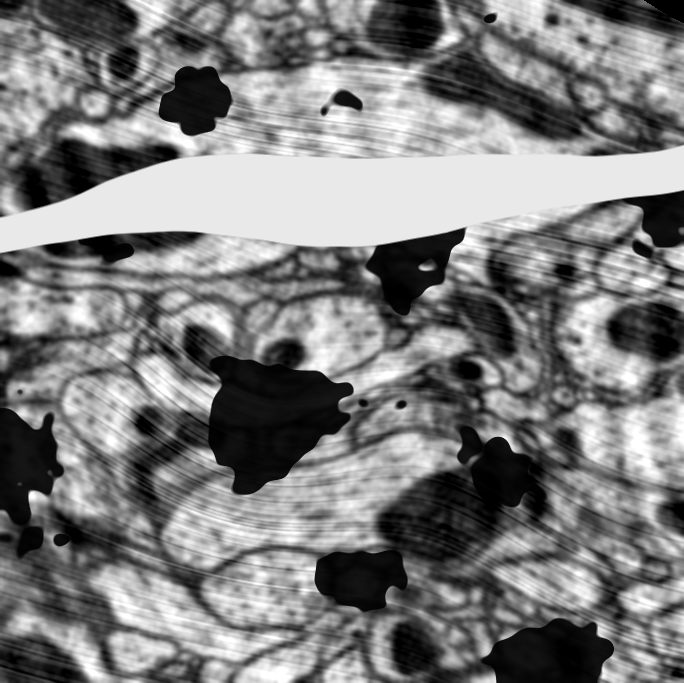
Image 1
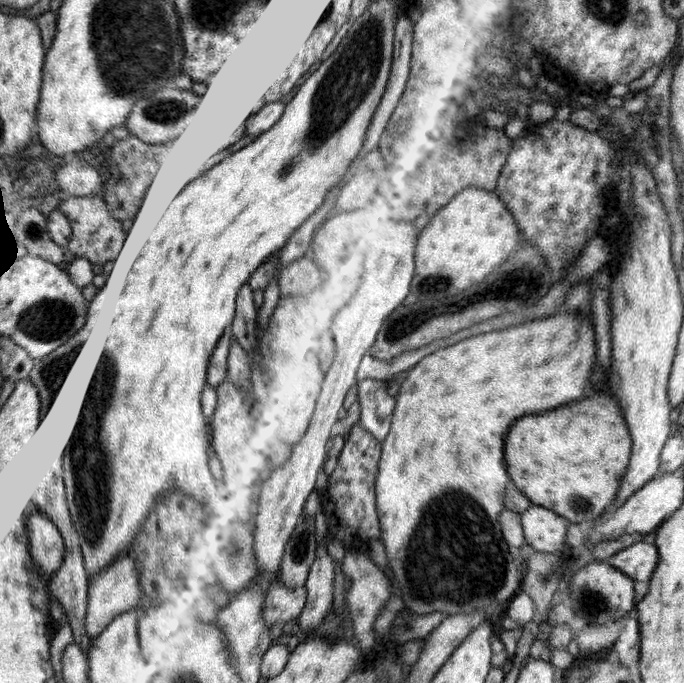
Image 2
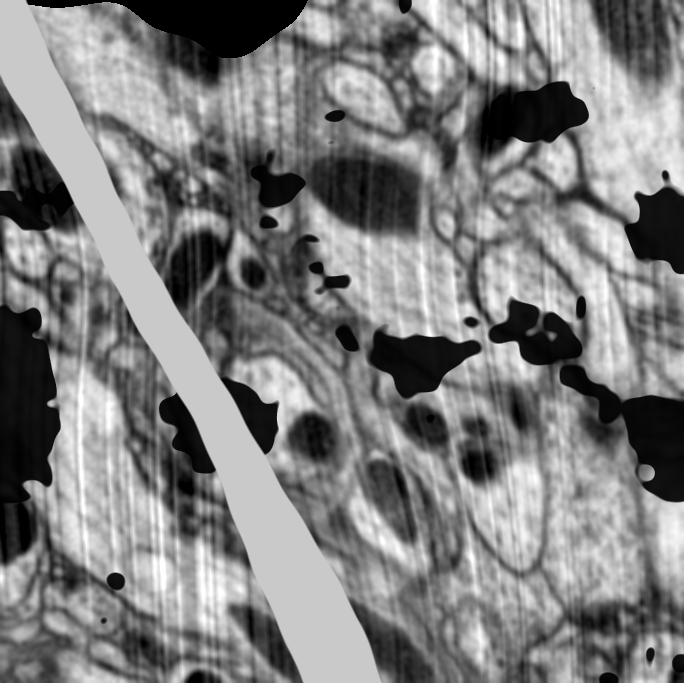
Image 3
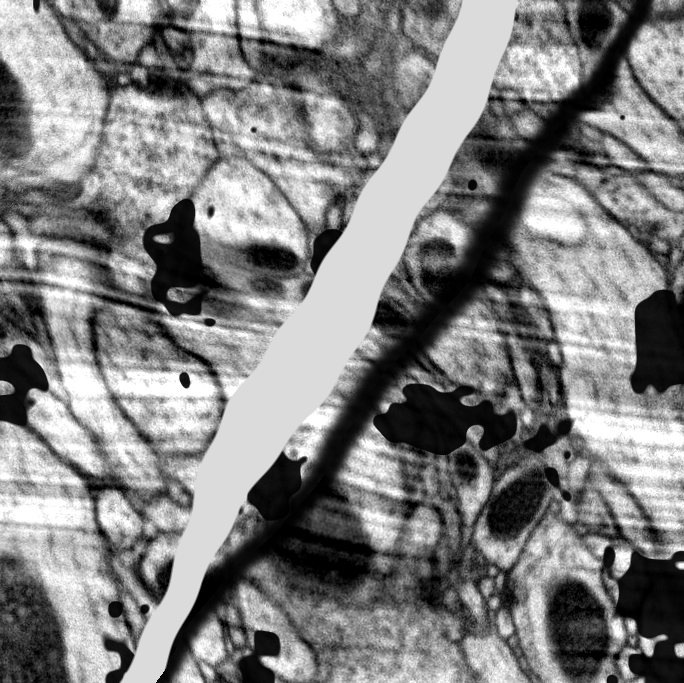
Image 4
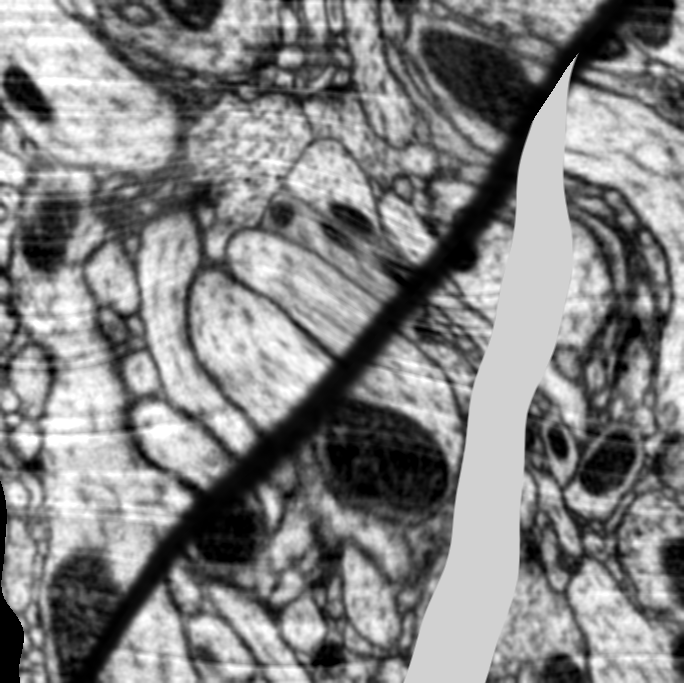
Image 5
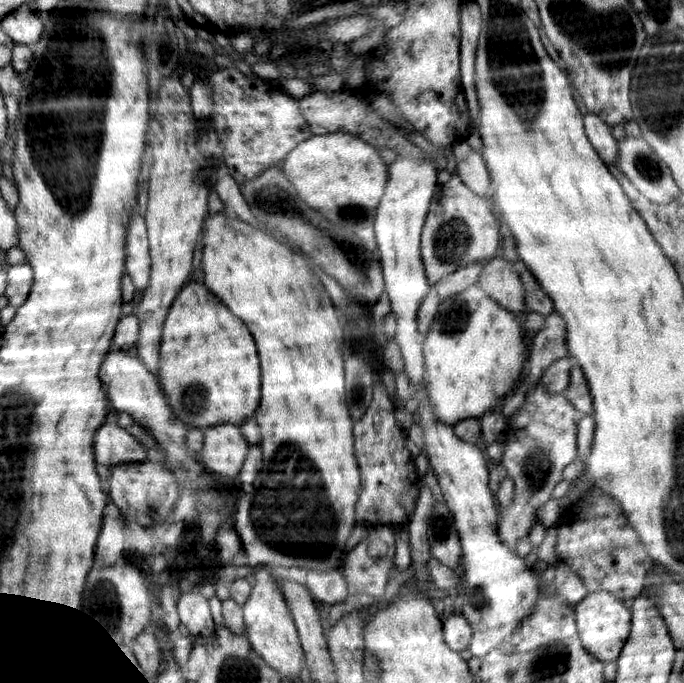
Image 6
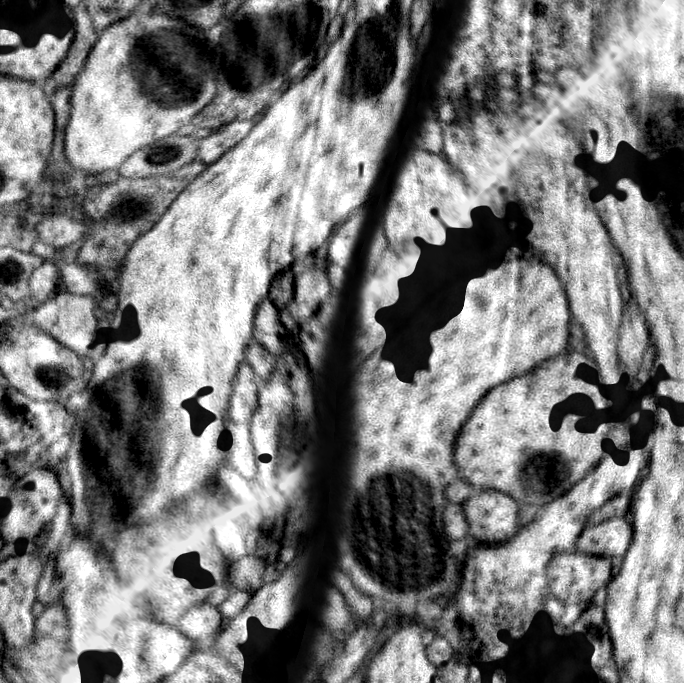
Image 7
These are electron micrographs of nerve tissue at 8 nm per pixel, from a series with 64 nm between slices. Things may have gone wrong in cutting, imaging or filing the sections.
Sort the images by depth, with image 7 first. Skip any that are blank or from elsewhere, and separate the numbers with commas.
7, 6, 2, 1, 5, 3, 4

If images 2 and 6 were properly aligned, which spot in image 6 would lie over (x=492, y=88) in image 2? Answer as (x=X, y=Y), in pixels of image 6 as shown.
(x=331, y=53)

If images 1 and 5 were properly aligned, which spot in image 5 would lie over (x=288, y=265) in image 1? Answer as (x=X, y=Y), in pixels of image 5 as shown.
(x=588, y=193)

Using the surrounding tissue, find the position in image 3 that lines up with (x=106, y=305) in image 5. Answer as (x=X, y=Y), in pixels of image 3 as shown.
(x=670, y=342)

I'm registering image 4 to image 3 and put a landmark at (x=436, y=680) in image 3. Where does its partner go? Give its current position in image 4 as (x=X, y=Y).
(x=398, y=97)

